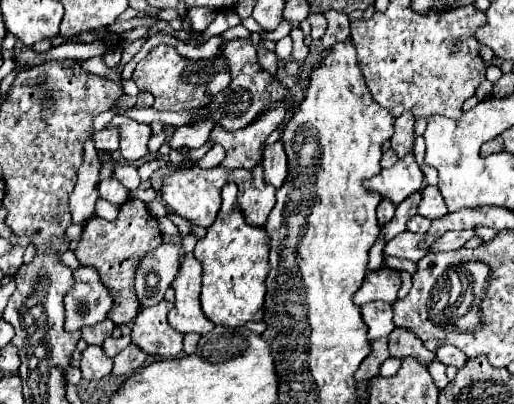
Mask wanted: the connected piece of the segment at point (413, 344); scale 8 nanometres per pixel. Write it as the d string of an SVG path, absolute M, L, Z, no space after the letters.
M395 328L390 333L388 350L391 357L413 356L421 359L423 365L429 365L435 357L435 352L429 351L415 334L405 328Z

